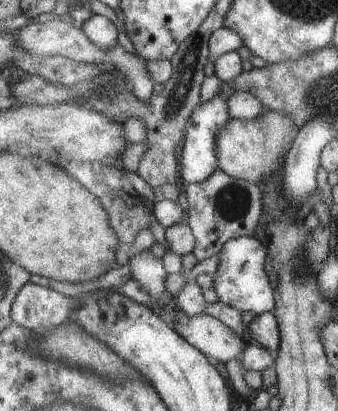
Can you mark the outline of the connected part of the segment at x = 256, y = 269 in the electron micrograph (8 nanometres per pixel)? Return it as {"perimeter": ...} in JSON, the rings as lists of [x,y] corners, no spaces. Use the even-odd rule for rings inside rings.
{"perimeter":[[[243,236],[229,240],[221,250],[221,263],[215,276],[218,300],[240,312],[250,310],[256,315],[275,310],[275,290],[264,269],[265,244],[260,236]]]}

